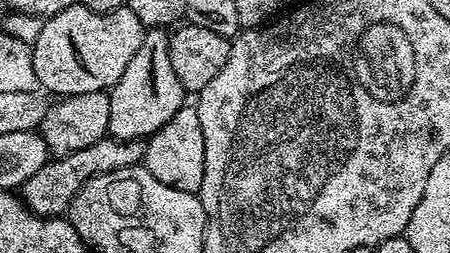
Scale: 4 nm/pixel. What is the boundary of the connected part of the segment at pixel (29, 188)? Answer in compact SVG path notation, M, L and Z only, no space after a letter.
M110 136L102 138L97 140L97 144L89 144L89 148L73 150L69 154L48 160L44 166L37 168L37 172L33 172L33 176L29 176L29 180L23 182L21 197L34 214L40 214L45 218L58 218L70 211L71 201L90 178L96 178L105 172L117 172L117 168L140 165L145 151L146 141L138 138L124 142Z

